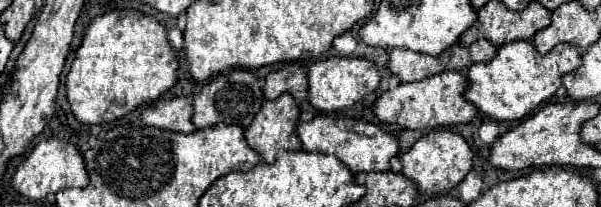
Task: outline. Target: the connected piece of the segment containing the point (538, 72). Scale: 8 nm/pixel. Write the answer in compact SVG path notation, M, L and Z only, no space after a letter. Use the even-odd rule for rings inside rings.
M530 41L504 43L498 47L496 57L488 63L472 63L468 67L466 101L476 105L484 115L496 121L514 121L530 115L544 99L552 97L560 87L560 77L580 65L580 53L570 43L556 45L548 55L540 55Z

